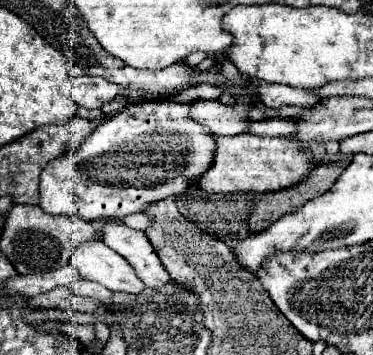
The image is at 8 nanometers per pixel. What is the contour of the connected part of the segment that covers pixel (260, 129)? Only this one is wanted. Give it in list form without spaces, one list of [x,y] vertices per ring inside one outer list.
[[[264,118],[264,120],[250,120],[246,122],[248,132],[254,136],[288,136],[296,128],[286,118]]]

